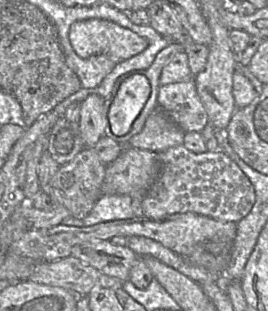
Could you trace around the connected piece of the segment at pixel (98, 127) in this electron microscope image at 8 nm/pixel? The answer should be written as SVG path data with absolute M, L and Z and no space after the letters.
M90 94L80 103L78 125L84 148L93 148L97 141L105 136L103 109L104 98L97 94Z

